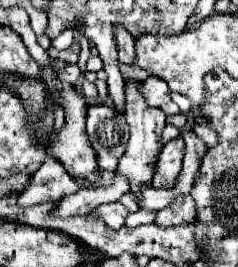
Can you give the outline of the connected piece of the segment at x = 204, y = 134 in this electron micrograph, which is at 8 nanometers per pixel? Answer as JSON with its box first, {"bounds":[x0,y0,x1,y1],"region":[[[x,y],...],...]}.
{"bounds":[193,123,218,148],"region":[[[208,123],[202,125],[196,124],[196,126],[193,127],[193,131],[200,139],[205,141],[208,148],[212,148],[218,143],[216,132],[211,129]]]}

